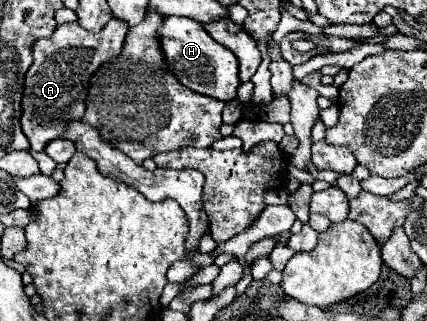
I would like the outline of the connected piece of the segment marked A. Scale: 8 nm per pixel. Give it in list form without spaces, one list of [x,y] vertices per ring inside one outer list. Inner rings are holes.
[[[120,20],[108,22],[98,34],[88,34],[76,22],[56,28],[52,38],[38,40],[34,44],[34,62],[28,70],[22,100],[22,128],[30,140],[30,150],[42,152],[44,146],[58,138],[68,120],[80,120],[84,116],[84,100],[88,94],[88,80],[100,68],[100,64],[114,60],[120,54],[128,24]]]

